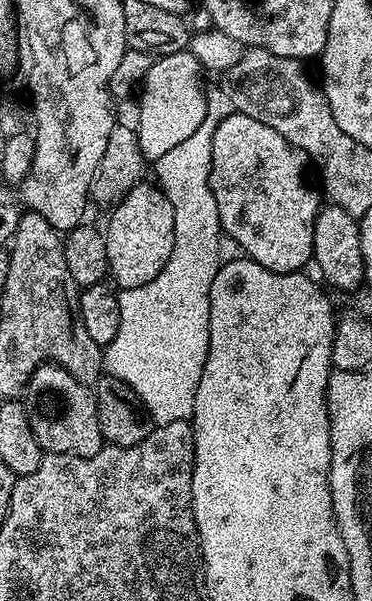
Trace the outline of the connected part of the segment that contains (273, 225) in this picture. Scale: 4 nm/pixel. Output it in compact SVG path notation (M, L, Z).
M231 111L230 115L225 116L221 122L216 126L216 130L212 134L212 162L210 163L210 189L212 190L212 194L216 198L216 210L220 214L220 222L222 223L223 233L228 237L231 236L232 239L235 240L236 243L239 244L240 247L243 248L245 255L249 257L251 260L255 260L256 262L260 262L260 266L264 266L268 270L272 270L273 272L300 272L303 271L307 266L311 263L312 257L314 255L314 227L316 226L316 218L318 217L318 209L320 207L320 201L318 201L319 193L316 191L314 193L314 188L310 185L310 180L306 177L306 164L308 168L308 157L305 152L301 152L296 146L292 146L292 142L288 142L288 138L284 138L284 134L280 134L276 130L272 130L272 126L264 126L264 122L256 122L256 118L248 118L248 114L244 114L243 112Z

